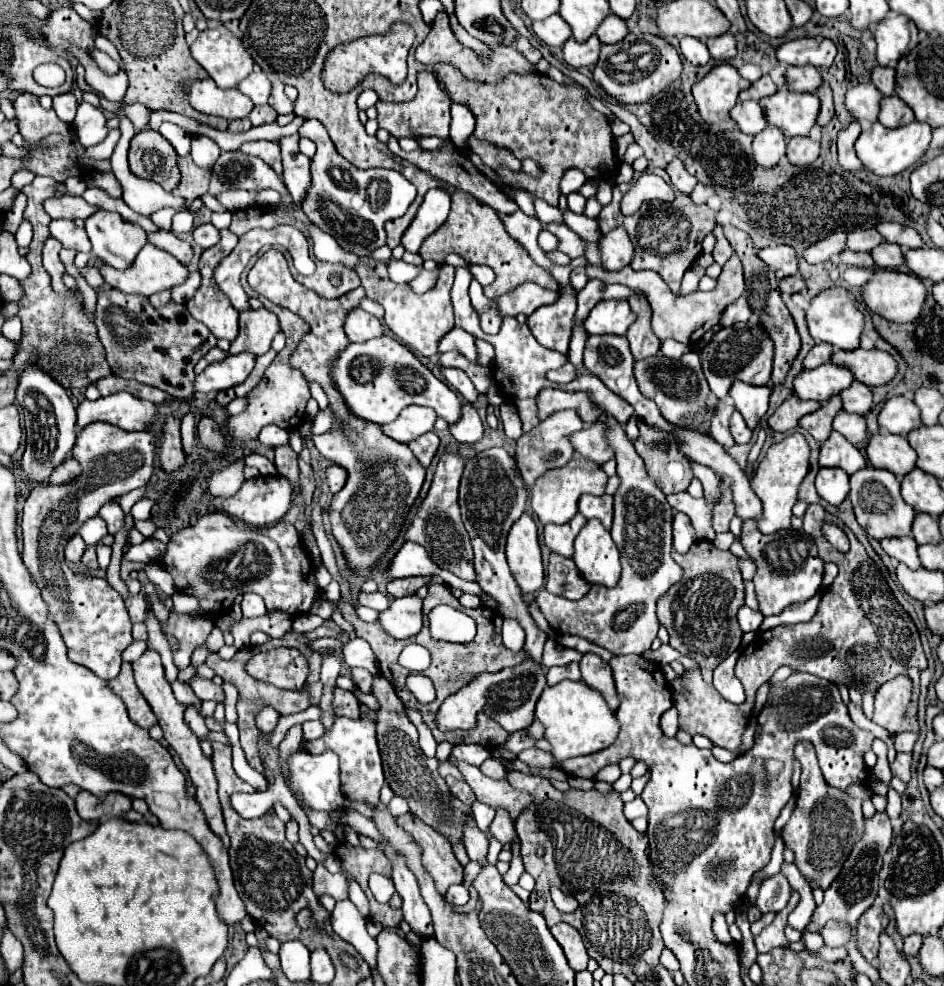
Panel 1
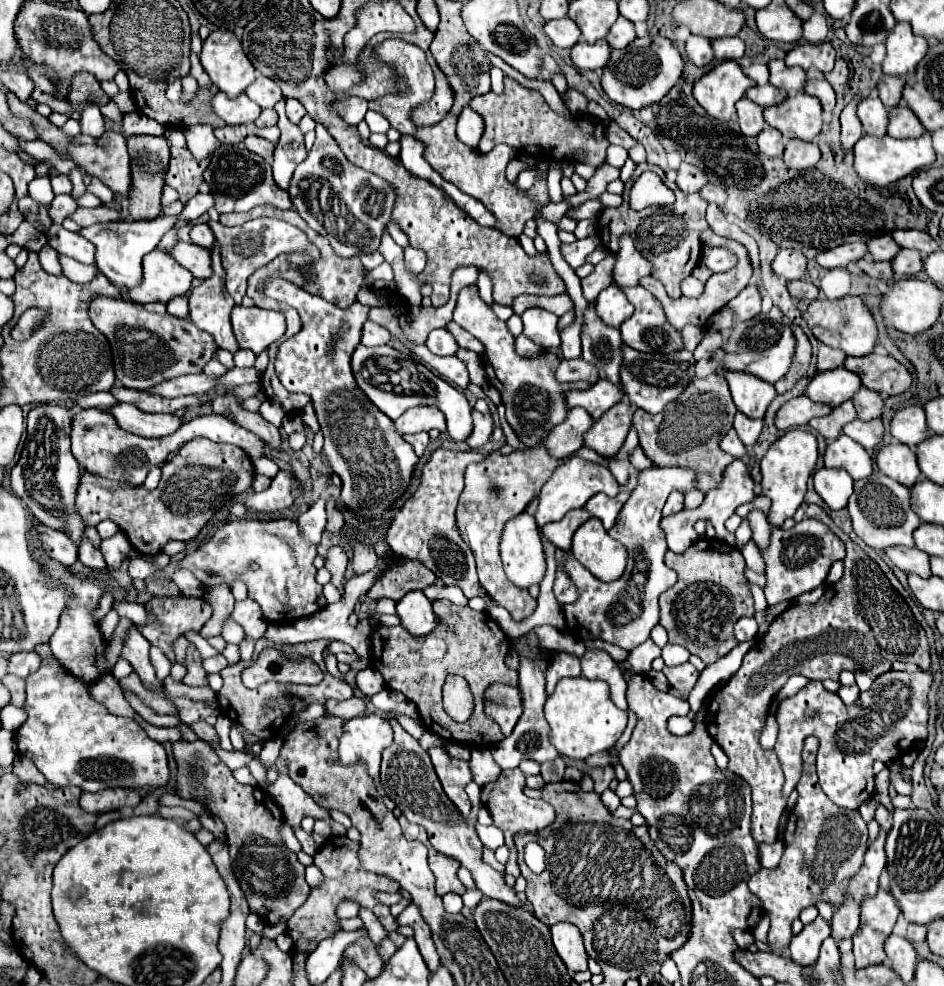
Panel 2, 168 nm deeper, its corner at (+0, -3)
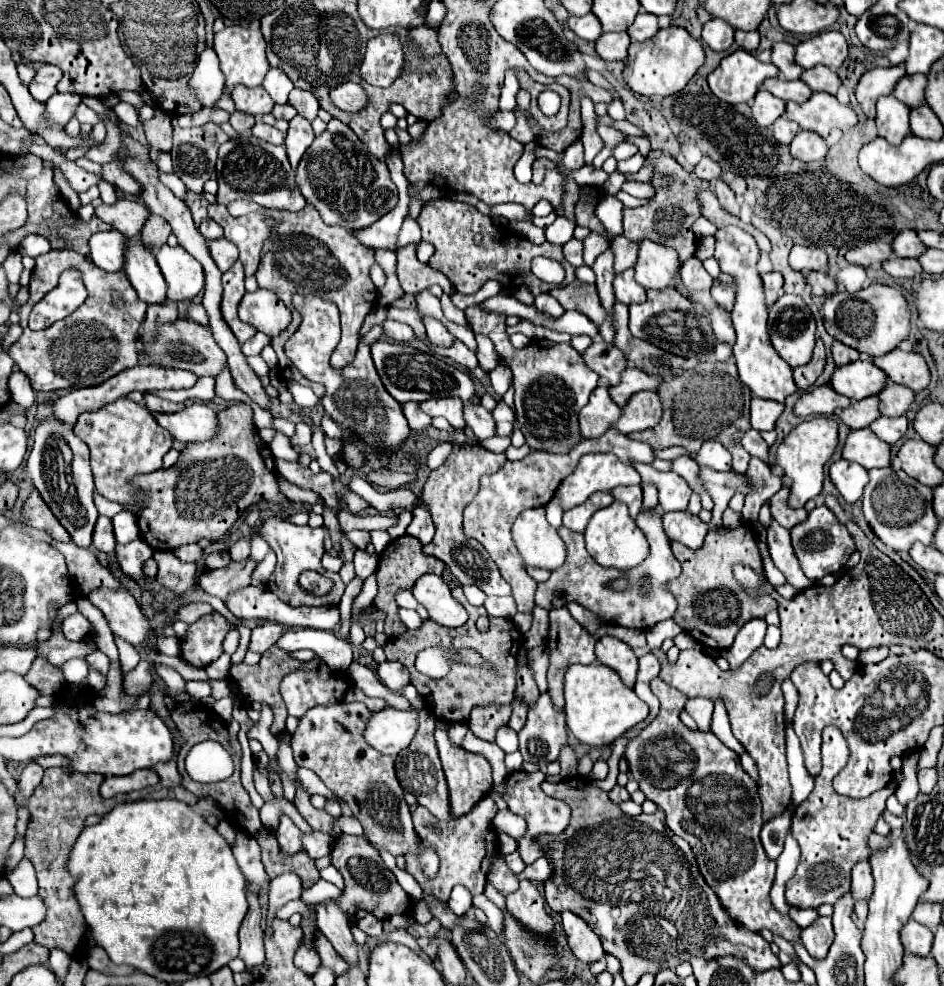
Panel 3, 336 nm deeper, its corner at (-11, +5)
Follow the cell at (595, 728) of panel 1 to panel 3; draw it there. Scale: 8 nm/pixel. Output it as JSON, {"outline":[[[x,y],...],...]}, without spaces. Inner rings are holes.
{"outline":[[[593,662],[589,666],[573,664],[565,672],[565,714],[567,726],[577,740],[589,748],[611,744],[615,738],[623,736],[631,726],[643,722],[649,714],[649,706],[637,698],[633,688],[627,688],[619,674],[601,664]]]}

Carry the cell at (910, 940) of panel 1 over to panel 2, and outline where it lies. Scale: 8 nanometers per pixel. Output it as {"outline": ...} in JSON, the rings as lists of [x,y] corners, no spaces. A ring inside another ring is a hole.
{"outline":[[[908,924],[908,934],[906,938],[914,944],[922,944],[926,940],[926,926],[922,924]]]}

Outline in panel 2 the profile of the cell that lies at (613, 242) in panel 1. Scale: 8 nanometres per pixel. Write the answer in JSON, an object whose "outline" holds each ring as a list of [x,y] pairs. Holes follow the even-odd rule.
{"outline":[[[630,236],[620,238],[620,250],[616,254],[616,264],[612,270],[614,282],[618,286],[636,286],[642,276],[648,276],[652,272],[650,262],[644,260],[642,254],[634,248],[634,240]]]}

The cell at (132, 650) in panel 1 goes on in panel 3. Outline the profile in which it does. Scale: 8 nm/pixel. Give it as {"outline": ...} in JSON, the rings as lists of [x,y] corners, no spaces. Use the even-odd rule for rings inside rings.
{"outline":[[[141,660],[137,664],[137,668],[133,668],[129,674],[125,674],[123,678],[123,692],[127,696],[139,698],[149,686],[151,686],[151,674],[149,674],[149,662]]]}

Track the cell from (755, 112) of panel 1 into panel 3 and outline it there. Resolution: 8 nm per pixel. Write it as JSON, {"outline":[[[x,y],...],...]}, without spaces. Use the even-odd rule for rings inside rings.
{"outline":[[[761,88],[753,98],[751,110],[753,110],[753,120],[759,126],[767,128],[785,112],[785,102],[777,96],[773,96],[771,92],[767,92],[765,88]]]}

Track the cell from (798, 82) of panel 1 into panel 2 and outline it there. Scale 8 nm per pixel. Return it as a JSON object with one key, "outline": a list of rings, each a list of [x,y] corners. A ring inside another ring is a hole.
{"outline":[[[772,60],[768,64],[768,68],[770,68],[770,82],[774,86],[786,90],[788,94],[804,90],[804,86],[806,86],[806,72],[802,68],[798,68],[798,66],[788,68],[784,64],[784,60]]]}

